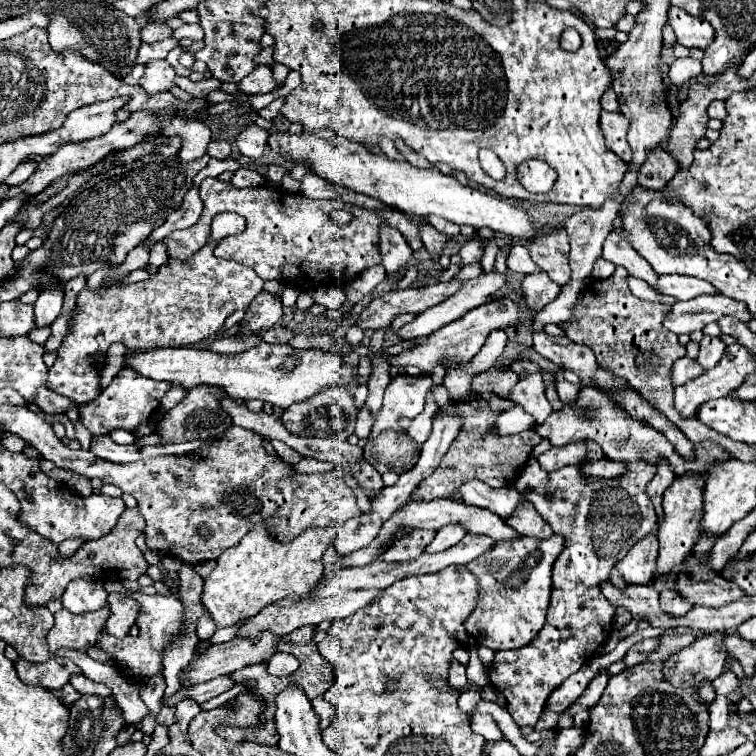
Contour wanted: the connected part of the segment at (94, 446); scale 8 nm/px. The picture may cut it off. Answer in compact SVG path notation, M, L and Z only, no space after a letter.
M95 436L91 440L91 452L95 456L101 456L103 460L109 462L135 462L141 458L141 448L137 448L135 444L127 444L127 446L119 446L115 444L109 436Z

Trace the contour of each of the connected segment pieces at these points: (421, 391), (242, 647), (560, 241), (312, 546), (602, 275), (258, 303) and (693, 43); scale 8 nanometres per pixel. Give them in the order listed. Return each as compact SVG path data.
M397 374L391 378L387 390L383 408L373 424L371 436L381 436L385 432L401 432L397 426L397 418L415 418L423 412L427 392L433 386L433 381L424 381L423 376L409 376L409 374Z
M261 632L257 642L249 638L235 638L223 644L215 644L207 650L207 654L193 658L191 664L179 674L181 680L189 680L191 684L199 684L221 674L229 674L241 670L245 666L267 662L275 652L281 636L273 636L273 632Z
M557 230L541 242L533 242L529 252L535 264L545 270L559 286L569 280L569 236L565 234L565 230Z
M265 524L251 528L237 546L227 548L219 556L217 568L205 580L201 600L217 628L253 618L265 606L283 598L299 598L309 594L309 588L313 588L313 584L317 584L323 576L323 552L333 544L339 530L341 526L307 528L295 540L279 542L275 536L265 532Z
M600 257L595 261L591 275L595 280L604 280L613 274L615 268L613 263Z
M261 290L253 298L253 304L247 308L241 334L255 334L255 332L263 330L265 326L273 326L281 316L283 316L281 296Z
M675 6L669 8L669 26L675 32L677 44L689 48L705 48L715 36L709 22L703 18L693 18Z

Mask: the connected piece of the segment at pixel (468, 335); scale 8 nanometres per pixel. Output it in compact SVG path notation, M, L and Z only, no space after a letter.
M501 298L501 300L491 300L479 308L473 308L469 310L463 318L455 320L453 324L447 324L443 326L441 330L433 332L431 336L427 336L425 340L421 340L415 348L411 350L405 350L397 356L391 356L391 364L395 366L417 366L425 372L429 372L431 368L437 366L437 362L443 358L443 356L449 356L453 358L453 362L457 364L463 364L463 362L469 362L479 350L481 346L485 344L485 338L493 332L493 330L505 330L507 326L513 326L517 324L521 318L533 318L535 312L533 308L525 308L525 304L517 304L515 300L511 298Z

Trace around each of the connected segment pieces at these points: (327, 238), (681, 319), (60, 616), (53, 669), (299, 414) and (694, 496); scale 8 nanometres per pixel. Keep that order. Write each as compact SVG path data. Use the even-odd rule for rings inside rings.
M205 178L199 192L203 200L203 214L199 222L187 230L175 230L163 240L171 258L185 260L203 248L209 242L209 224L215 214L237 212L247 220L247 228L237 236L227 236L221 240L221 244L215 246L215 256L251 266L263 280L291 282L305 274L305 284L295 284L299 290L333 284L333 280L335 286L345 288L351 276L381 262L377 248L381 220L375 210L345 204L343 200L309 200L303 194L271 190L269 186L239 190L217 178ZM337 208L353 214L353 220L347 226L337 226L331 220L329 214ZM339 274L347 274L347 278L335 278Z
M717 294L697 296L687 302L675 302L663 324L675 334L691 334L693 330L703 330L703 326L707 326L709 322L717 322L721 314L735 316L743 322L749 322L753 318L749 316L749 308L745 308L745 304L729 296Z
M109 604L105 608L99 608L97 612L85 612L81 616L61 608L55 614L55 624L47 632L47 644L49 650L55 652L57 648L75 648L81 652L87 652L91 646L95 646L97 636L101 634L101 628L105 628L105 620L109 618Z
M51 656L47 662L29 662L25 658L19 658L15 664L15 670L23 682L29 684L41 684L49 690L59 690L63 684L69 682L69 676L79 672L79 668L61 656Z
M329 388L309 400L291 404L289 408L283 410L281 422L283 426L295 434L295 436L307 436L307 438L337 438L337 440L347 440L353 434L355 428L355 406L353 406L353 396L343 392L343 388Z
M677 476L677 480L663 494L663 518L659 522L657 540L659 540L659 558L657 558L657 578L663 580L667 574L679 566L683 566L687 554L691 554L693 546L701 534L701 518L703 518L703 478L695 476Z

